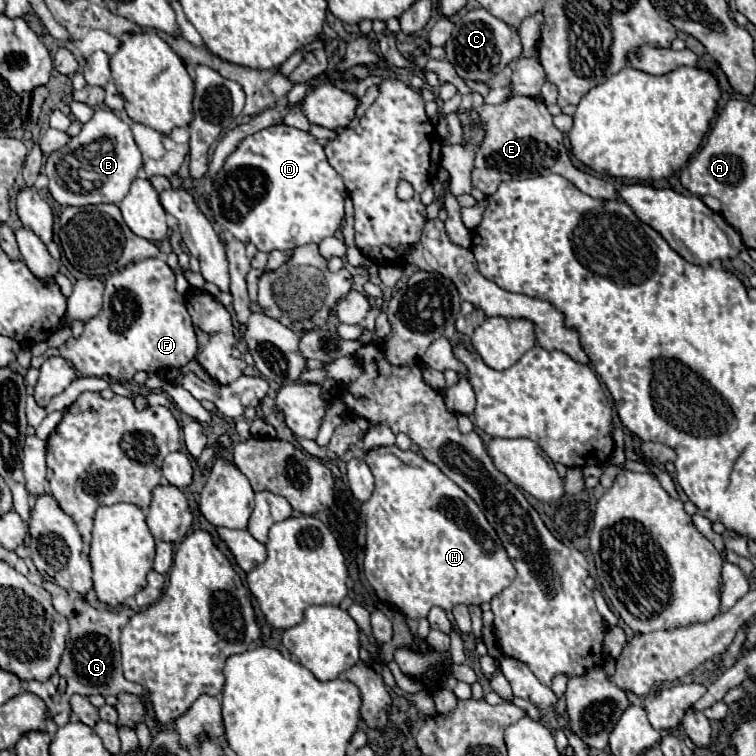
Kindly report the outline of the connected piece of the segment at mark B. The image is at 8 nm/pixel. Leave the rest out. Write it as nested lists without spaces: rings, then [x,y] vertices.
[[[94,110],[94,116],[82,124],[78,136],[52,152],[44,164],[44,172],[50,178],[48,190],[62,206],[86,206],[86,204],[118,204],[138,176],[142,168],[142,154],[134,142],[130,126],[120,120],[112,110]]]

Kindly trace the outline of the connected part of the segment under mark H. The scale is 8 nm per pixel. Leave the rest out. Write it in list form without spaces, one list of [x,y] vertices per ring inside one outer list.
[[[388,446],[368,450],[366,456],[364,456],[364,460],[366,460],[366,464],[370,466],[370,470],[372,470],[374,478],[376,478],[374,494],[370,496],[368,502],[362,504],[362,520],[364,520],[364,524],[366,524],[364,574],[366,574],[368,582],[370,582],[370,586],[374,588],[376,596],[378,596],[382,602],[392,604],[392,606],[400,608],[408,618],[418,620],[418,618],[426,618],[428,612],[430,612],[430,608],[434,608],[434,606],[438,606],[438,608],[442,608],[442,610],[452,610],[456,604],[466,604],[466,606],[470,606],[470,604],[490,602],[496,594],[500,594],[500,592],[514,580],[516,570],[514,570],[510,558],[506,556],[506,550],[504,550],[504,546],[500,544],[500,540],[498,540],[494,528],[488,524],[484,512],[478,508],[478,504],[476,504],[460,486],[456,486],[448,476],[444,476],[444,472],[440,472],[440,468],[436,468],[436,464],[432,464],[432,462],[428,462],[428,460],[416,456],[416,454],[410,454],[410,452],[406,452],[406,462],[404,462],[404,458],[400,458],[398,454],[390,452]]]

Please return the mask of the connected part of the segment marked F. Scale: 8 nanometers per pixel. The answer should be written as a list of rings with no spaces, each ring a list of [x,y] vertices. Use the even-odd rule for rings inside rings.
[[[146,258],[114,272],[106,280],[100,314],[84,324],[80,338],[68,338],[58,352],[82,376],[106,376],[118,382],[132,382],[140,370],[164,372],[186,366],[198,352],[198,338],[184,296],[176,292],[172,268],[162,258]]]

